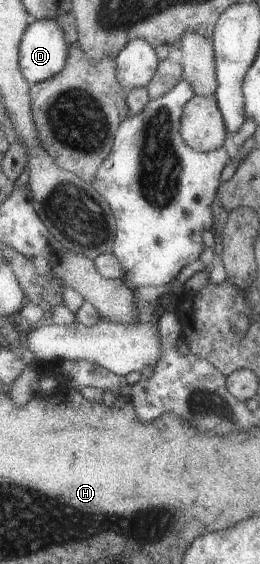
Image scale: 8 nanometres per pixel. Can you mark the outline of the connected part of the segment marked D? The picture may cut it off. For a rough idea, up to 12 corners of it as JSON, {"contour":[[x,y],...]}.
{"contour":[[56,18],[34,20],[19,43],[28,83],[50,79],[69,45]]}

